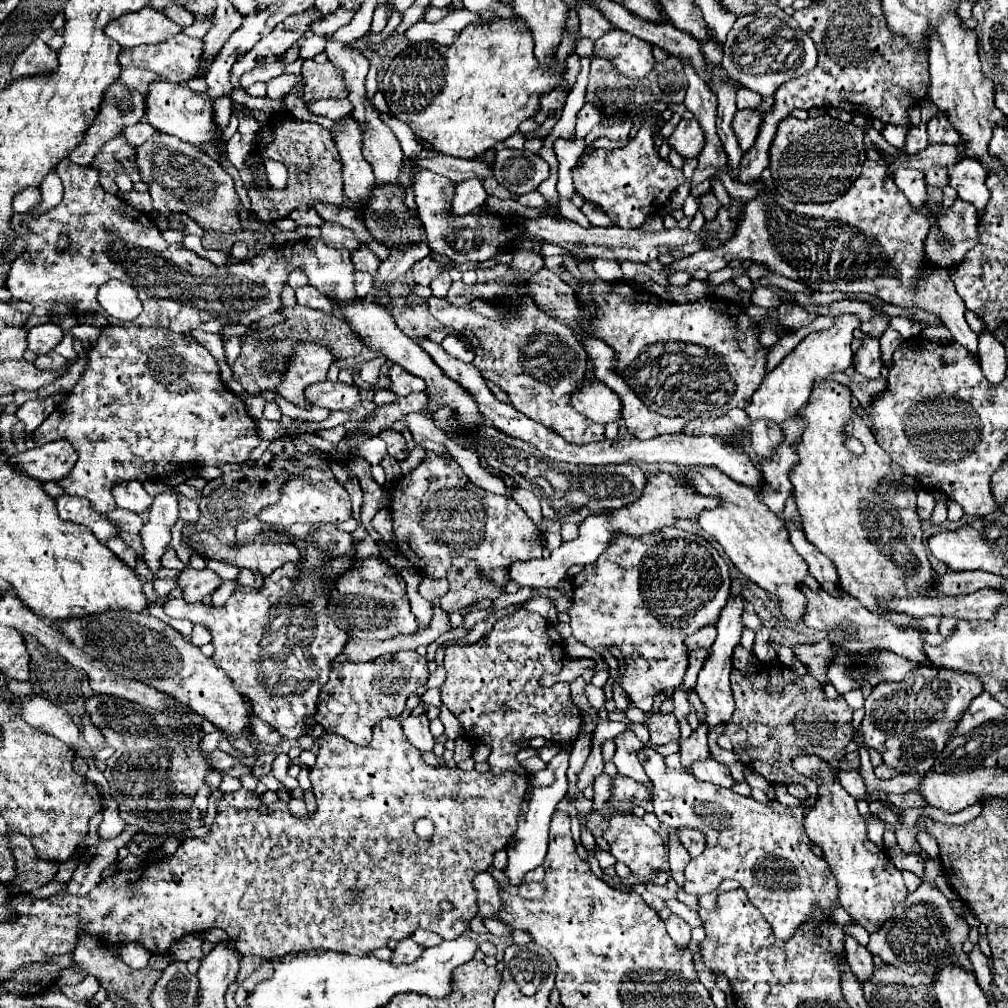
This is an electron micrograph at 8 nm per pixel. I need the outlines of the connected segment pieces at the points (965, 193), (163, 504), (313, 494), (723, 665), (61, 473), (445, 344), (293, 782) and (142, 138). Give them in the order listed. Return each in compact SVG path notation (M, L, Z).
M964 158L956 166L948 168L950 186L958 192L958 198L970 202L976 206L978 212L982 212L990 198L990 192L984 184L986 180L986 168L976 158Z
M162 492L154 498L154 504L148 510L148 522L142 526L140 536L146 548L144 560L148 568L160 568L160 556L170 544L170 530L178 518L178 500L170 492Z
M304 470L302 474L292 474L286 486L282 488L280 502L274 506L268 506L262 510L262 524L264 526L290 526L294 522L304 524L322 524L332 522L340 524L350 518L350 496L344 490L342 484L336 482L334 474L330 470Z
M730 596L728 604L722 608L720 612L720 620L716 622L716 630L718 636L710 648L710 654L698 674L698 682L696 682L696 692L700 696L700 700L706 706L706 722L708 724L718 724L718 722L728 722L732 712L734 712L734 698L732 698L732 690L730 690L730 670L732 670L732 652L734 646L738 646L740 636L742 636L742 608L744 608L744 598L742 596Z
M58 440L18 452L10 458L10 462L32 478L42 482L58 482L58 478L64 478L76 464L76 452L70 442Z
M446 336L446 338L442 340L442 348L444 348L450 356L454 356L454 358L458 358L458 360L462 360L462 362L472 362L472 358L474 358L474 354L468 350L466 342L464 342L460 336Z
M280 754L280 756L274 760L272 774L274 774L276 780L282 782L288 790L296 790L296 788L298 788L298 780L288 774L288 768L290 768L290 758L288 758L288 754Z
M138 122L138 124L134 124L134 126L130 126L130 128L126 128L126 130L122 130L122 136L130 142L130 144L134 144L134 146L140 146L142 142L146 142L150 136L154 136L154 134L158 134L158 130L154 130L154 126L150 126L148 122Z

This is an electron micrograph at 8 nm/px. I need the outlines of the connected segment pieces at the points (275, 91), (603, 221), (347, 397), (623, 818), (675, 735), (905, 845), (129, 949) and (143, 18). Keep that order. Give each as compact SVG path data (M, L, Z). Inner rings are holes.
M282 74L282 76L278 76L266 84L268 96L270 98L286 98L296 84L304 84L302 74Z
M585 202L585 204L580 208L581 212L588 218L589 222L593 226L612 226L614 222L606 215L606 213L600 208L590 202Z
M320 382L306 388L306 398L314 406L322 406L328 410L352 410L360 404L360 388L356 384L344 382Z
M618 810L612 812L604 838L610 844L612 856L616 856L618 862L624 862L626 866L630 866L632 874L638 878L654 878L666 860L666 848L662 844L660 834L654 832L650 826L646 826L642 818L630 812L618 812Z
M650 714L648 718L648 732L650 732L650 742L652 744L670 744L680 738L680 726L674 718L674 714Z
M896 826L896 838L898 838L902 852L906 852L906 854L918 854L920 852L920 846L916 842L916 828L904 830L904 828Z
M138 942L122 944L122 946L118 948L118 952L120 952L120 960L122 960L124 964L128 964L133 970L146 968L152 956L144 946L138 946Z
M144 6L138 12L126 14L110 26L106 26L106 36L114 38L120 46L140 46L140 44L158 44L166 38L174 38L184 28L166 18L162 12L154 10L152 6Z

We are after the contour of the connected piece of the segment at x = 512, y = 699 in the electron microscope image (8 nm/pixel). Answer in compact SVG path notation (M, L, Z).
M516 610L508 616L502 616L486 638L478 640L468 648L454 648L452 644L448 644L444 648L444 654L446 654L444 656L446 680L440 686L442 704L462 722L466 734L492 746L488 764L494 774L500 774L504 770L516 770L518 774L524 774L520 762L516 760L518 748L514 746L518 740L530 740L534 736L542 736L552 742L568 742L568 740L572 742L578 736L582 726L582 716L580 716L580 708L570 698L568 684L556 682L550 688L540 684L542 674L546 672L558 674L562 670L562 660L564 660L562 636L540 614Z

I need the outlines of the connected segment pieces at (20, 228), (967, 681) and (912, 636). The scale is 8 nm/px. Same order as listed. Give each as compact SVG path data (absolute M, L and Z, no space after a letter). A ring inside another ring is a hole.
M66 158L56 166L56 174L64 184L64 200L56 208L52 208L48 214L40 218L30 218L28 214L12 216L12 228L16 230L18 236L26 238L28 246L26 252L18 254L18 258L12 262L6 286L14 298L30 302L32 306L40 306L52 314L98 312L104 316L104 310L98 308L96 294L104 282L116 278L120 282L134 286L138 298L144 304L142 314L132 322L132 326L144 326L144 328L160 326L180 334L188 334L192 330L218 334L228 324L248 326L254 320L260 320L280 310L282 288L288 280L288 274L296 268L304 270L312 286L316 286L326 296L338 298L338 302L352 302L354 298L358 298L354 290L354 276L352 276L354 266L350 262L350 252L328 248L322 238L298 240L294 246L278 246L278 248L262 250L244 262L216 266L206 258L200 258L192 250L184 248L182 244L168 244L162 238L160 230L152 224L148 214L132 208L118 196L104 192L104 188L98 182L98 170L92 170L92 166L78 166ZM62 234L70 238L70 246L66 250L58 250L54 246L54 242L58 242Z
M944 670L944 674L928 676L928 672L912 672L906 680L874 686L866 698L866 714L862 720L862 736L868 748L882 754L888 768L906 774L924 774L934 768L936 756L954 736L958 718L968 710L970 702L984 690L982 680L960 670Z
M802 586L802 594L806 594L806 600L808 600L804 624L818 628L818 630L826 630L830 634L828 640L834 646L842 646L848 652L868 654L872 650L890 650L906 660L914 660L918 664L928 664L928 658L924 654L924 640L922 640L920 632L900 630L892 622L886 622L878 614L864 608L856 598L850 598L850 594L844 594L844 590L838 590L838 592L840 592L840 596L834 598L832 594L828 594L822 588L810 590L810 588Z

